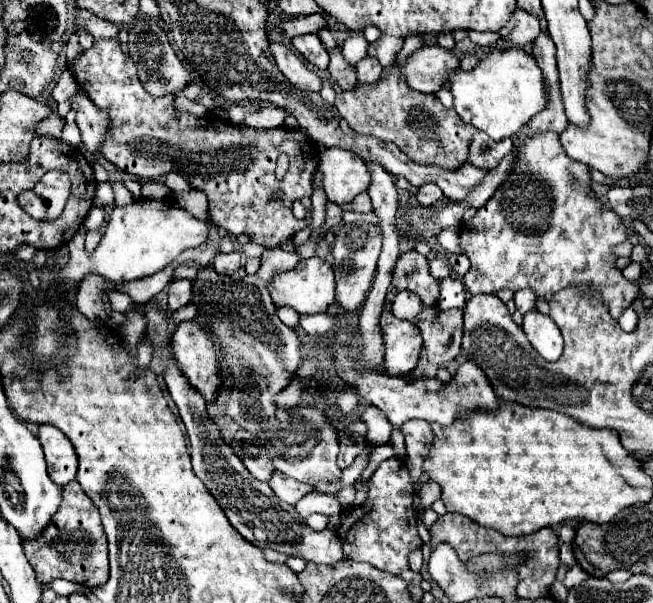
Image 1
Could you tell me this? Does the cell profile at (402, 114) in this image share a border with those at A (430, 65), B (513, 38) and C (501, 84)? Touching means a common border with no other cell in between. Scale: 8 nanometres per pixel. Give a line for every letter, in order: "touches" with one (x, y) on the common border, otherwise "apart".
A: touches (410, 86)
B: apart
C: touches (464, 120)

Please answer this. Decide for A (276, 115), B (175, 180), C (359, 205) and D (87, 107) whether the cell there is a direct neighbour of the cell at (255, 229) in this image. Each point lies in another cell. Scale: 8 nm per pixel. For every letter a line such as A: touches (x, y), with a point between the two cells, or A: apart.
A: touches (275, 127)
B: touches (182, 177)
C: apart
D: touches (105, 114)

